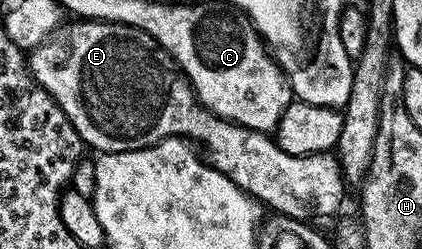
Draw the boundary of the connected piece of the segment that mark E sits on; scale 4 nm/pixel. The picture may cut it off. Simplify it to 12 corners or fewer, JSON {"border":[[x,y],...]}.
{"border":[[74,20],[34,79],[102,154],[197,144],[263,207],[342,206],[333,153],[207,110],[148,32]]}

